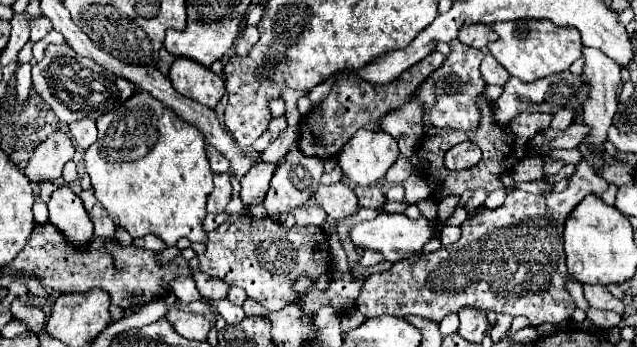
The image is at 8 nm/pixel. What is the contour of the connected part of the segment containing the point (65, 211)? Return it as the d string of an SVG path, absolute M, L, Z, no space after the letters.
M67 186L57 188L49 200L49 222L67 236L67 244L75 250L85 250L93 240L93 224L79 196Z

